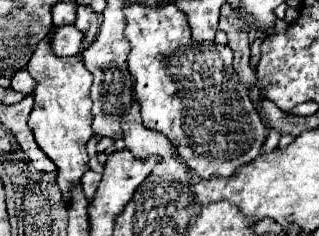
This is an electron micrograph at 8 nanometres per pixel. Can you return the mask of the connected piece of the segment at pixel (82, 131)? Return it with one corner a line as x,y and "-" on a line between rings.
44,38
32,54
26,70
36,80
34,90
34,110
30,116
30,128
40,150
56,164
56,184
62,192
62,200
70,204
70,190
80,184
82,174
88,170
90,156
86,154
86,144
94,136
92,132
92,100
90,84
92,74
86,70
78,56
60,58
52,52
50,38

